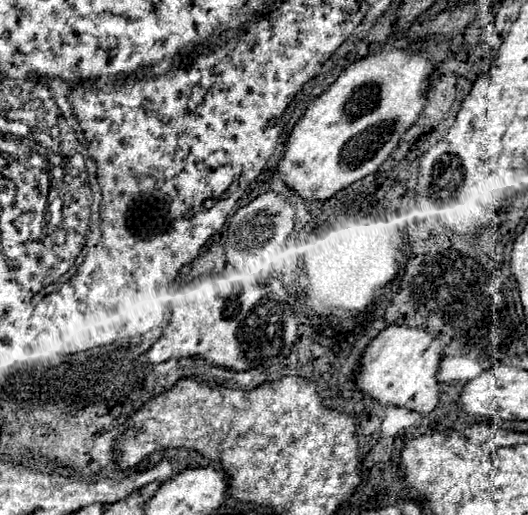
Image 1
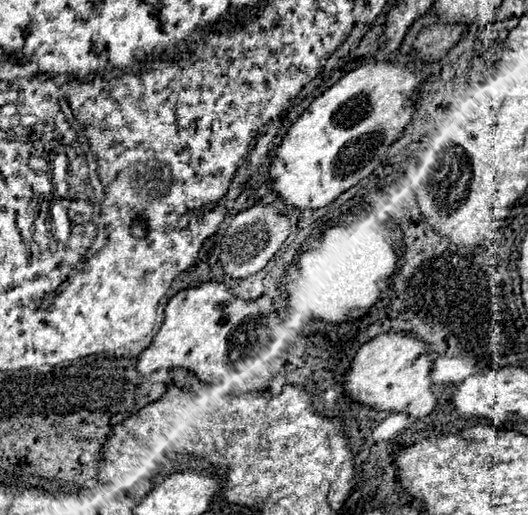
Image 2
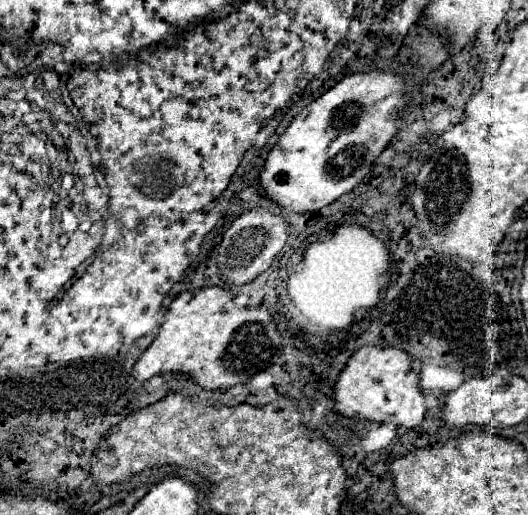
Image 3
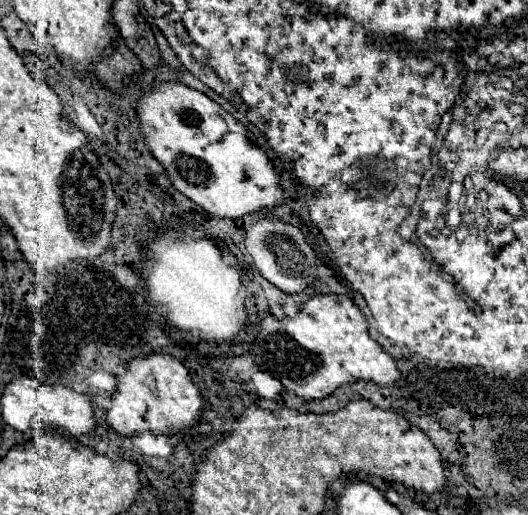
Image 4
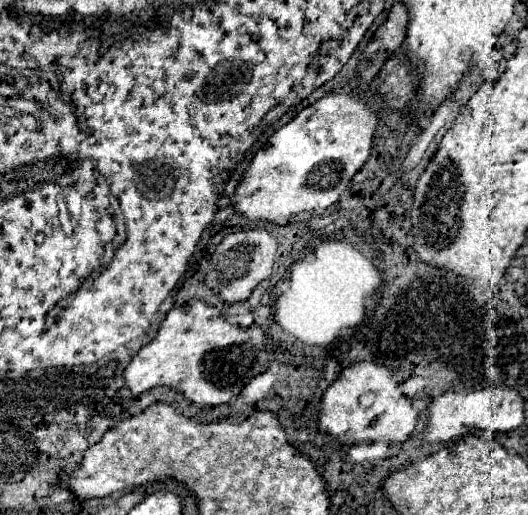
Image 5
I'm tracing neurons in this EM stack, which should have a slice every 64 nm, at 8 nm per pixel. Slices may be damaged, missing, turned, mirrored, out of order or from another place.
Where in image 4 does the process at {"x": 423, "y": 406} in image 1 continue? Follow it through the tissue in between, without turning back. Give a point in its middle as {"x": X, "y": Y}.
{"x": 156, "y": 396}

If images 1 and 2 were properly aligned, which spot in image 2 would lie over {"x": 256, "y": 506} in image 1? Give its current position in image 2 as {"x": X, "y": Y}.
{"x": 257, "y": 504}

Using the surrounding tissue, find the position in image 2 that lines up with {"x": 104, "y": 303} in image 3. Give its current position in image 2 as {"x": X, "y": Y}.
{"x": 100, "y": 306}

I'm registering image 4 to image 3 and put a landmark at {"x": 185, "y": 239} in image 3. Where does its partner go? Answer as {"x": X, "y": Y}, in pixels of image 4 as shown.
{"x": 342, "y": 239}

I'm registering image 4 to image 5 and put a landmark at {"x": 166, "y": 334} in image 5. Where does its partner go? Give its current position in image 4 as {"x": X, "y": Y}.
{"x": 361, "y": 334}

